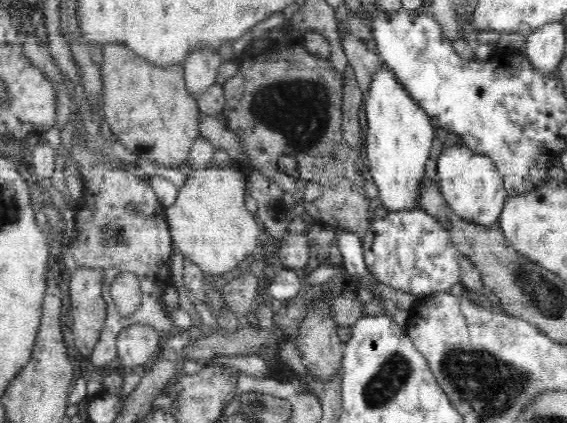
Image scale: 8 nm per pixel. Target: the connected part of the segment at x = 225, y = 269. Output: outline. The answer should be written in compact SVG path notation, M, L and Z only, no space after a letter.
M210 166L194 170L180 190L176 203L165 210L172 237L172 250L178 249L210 278L237 270L246 256L257 250L260 226L245 208L246 176L237 166Z

